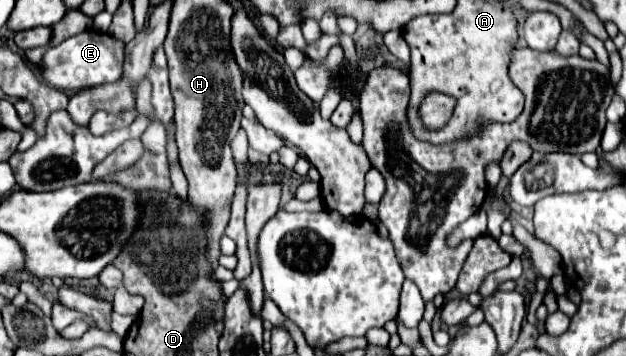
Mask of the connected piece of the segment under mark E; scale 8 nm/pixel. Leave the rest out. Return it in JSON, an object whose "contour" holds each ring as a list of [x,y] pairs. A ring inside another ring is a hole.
{"contour":[[[89,29],[83,33],[77,33],[63,43],[49,47],[41,59],[39,71],[47,85],[61,89],[61,91],[81,91],[87,87],[111,83],[119,79],[119,71],[123,69],[125,59],[125,43],[111,37],[109,33]]]}

